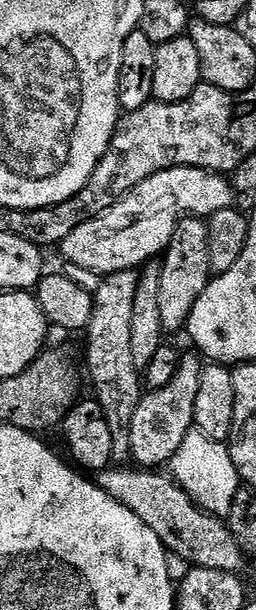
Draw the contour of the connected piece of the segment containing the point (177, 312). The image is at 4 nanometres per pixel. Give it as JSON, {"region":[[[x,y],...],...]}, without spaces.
{"region":[[[185,218],[178,222],[168,247],[162,253],[162,282],[158,286],[158,302],[162,306],[162,326],[172,334],[185,327],[194,310],[194,302],[202,298],[210,279],[208,226],[203,219]]]}

